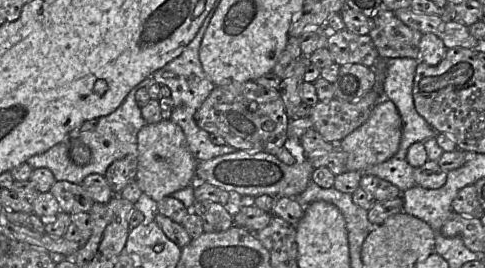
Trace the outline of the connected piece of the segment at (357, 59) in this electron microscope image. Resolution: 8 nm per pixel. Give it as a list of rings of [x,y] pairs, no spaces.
[[[346,29],[328,37],[326,48],[338,65],[362,64],[372,67],[379,58],[378,51],[369,35],[357,35]]]

